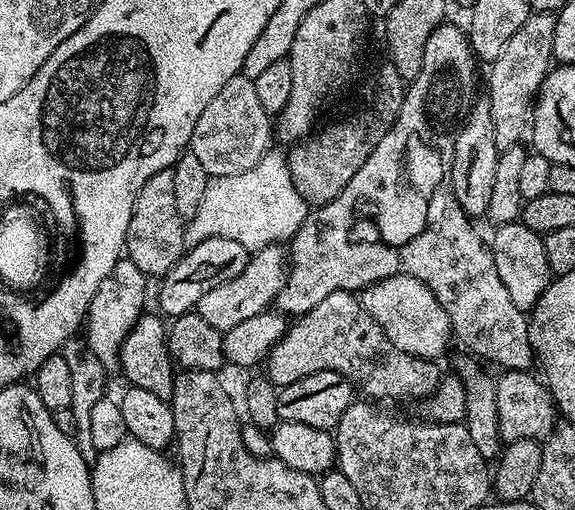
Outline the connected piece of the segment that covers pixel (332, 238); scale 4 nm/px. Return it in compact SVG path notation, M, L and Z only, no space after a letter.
M445 21L440 24L438 29L434 29L434 33L430 33L430 41L426 41L426 54L422 56L422 69L418 73L418 77L407 84L402 109L398 113L394 125L386 133L386 137L382 137L382 141L378 141L378 145L374 145L370 157L366 157L362 169L358 169L358 173L354 173L354 177L350 177L350 181L344 186L342 193L338 193L338 197L334 197L334 201L319 204L304 220L302 226L296 230L296 234L292 236L290 240L290 246L292 246L292 251L290 247L290 270L287 272L285 285L276 298L275 310L287 313L292 317L299 317L305 315L310 309L314 309L314 305L318 305L318 301L330 297L330 293L335 291L359 293L365 287L369 287L371 283L377 283L386 277L409 275L422 280L430 289L430 293L434 293L434 297L438 297L442 309L446 309L446 313L450 317L455 338L461 339L473 351L469 351L473 356L479 357L481 360L489 359L490 362L497 363L504 371L527 371L533 366L534 356L528 332L528 315L520 311L518 305L514 305L514 301L510 301L510 293L506 293L506 285L502 285L502 277L498 277L498 269L494 266L491 246L485 240L483 243L476 236L476 231L472 228L473 220L458 205L452 192L450 165L454 153L454 141L462 122L462 116L467 112L474 99L472 86L476 83L476 67L478 68L478 60L472 53L472 47L468 43L468 36L463 26L455 27L451 21Z

